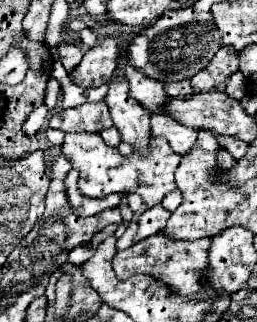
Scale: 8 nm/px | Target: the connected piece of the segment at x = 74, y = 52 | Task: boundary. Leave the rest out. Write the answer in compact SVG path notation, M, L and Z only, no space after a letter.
M61 44L57 48L57 58L63 62L65 70L71 74L83 58L83 50L79 46L73 46L73 44Z

